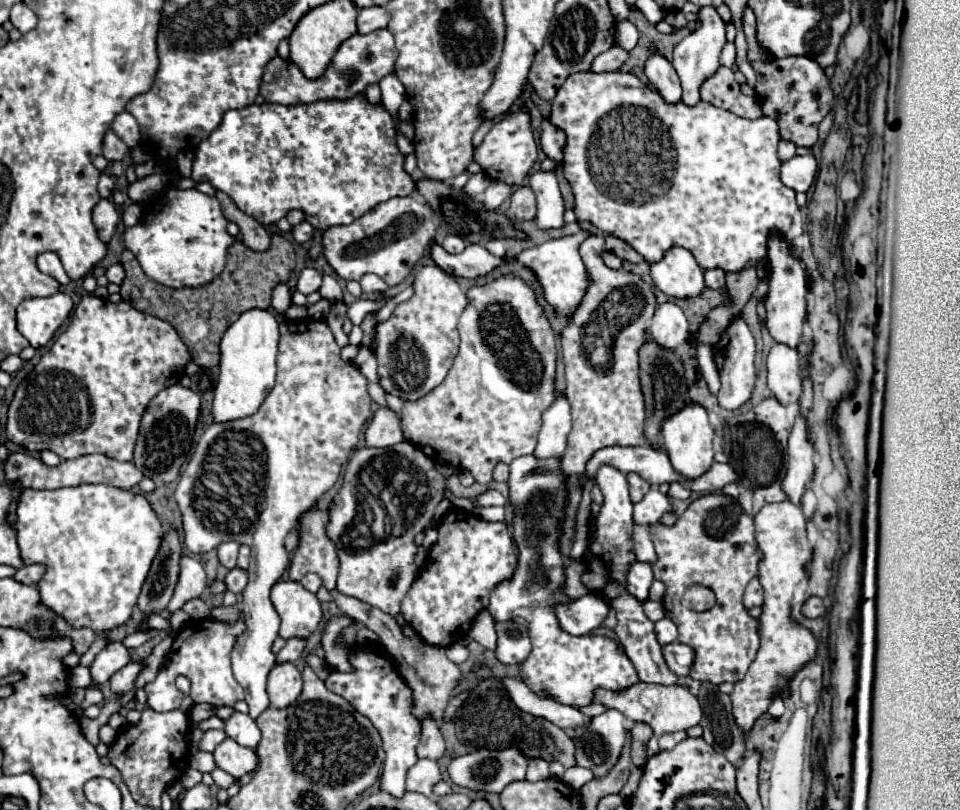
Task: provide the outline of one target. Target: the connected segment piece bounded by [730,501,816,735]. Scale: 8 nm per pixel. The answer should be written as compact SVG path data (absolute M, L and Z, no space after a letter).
M782 501L782 503L770 503L766 507L762 507L756 515L754 515L754 523L756 523L756 541L760 551L764 553L764 559L760 561L760 585L764 587L764 603L762 603L762 615L758 617L758 635L760 635L760 649L756 659L752 661L746 677L742 681L738 681L734 685L734 691L730 695L732 699L732 715L736 725L740 727L742 735L748 735L754 727L754 723L758 721L760 715L764 715L772 701L776 697L780 697L782 693L790 693L790 681L794 679L794 675L810 661L814 661L816 657L816 639L812 635L810 629L802 627L794 617L792 617L792 593L794 587L808 577L806 565L812 559L812 547L808 543L806 537L806 517L802 513L802 509L790 501Z

